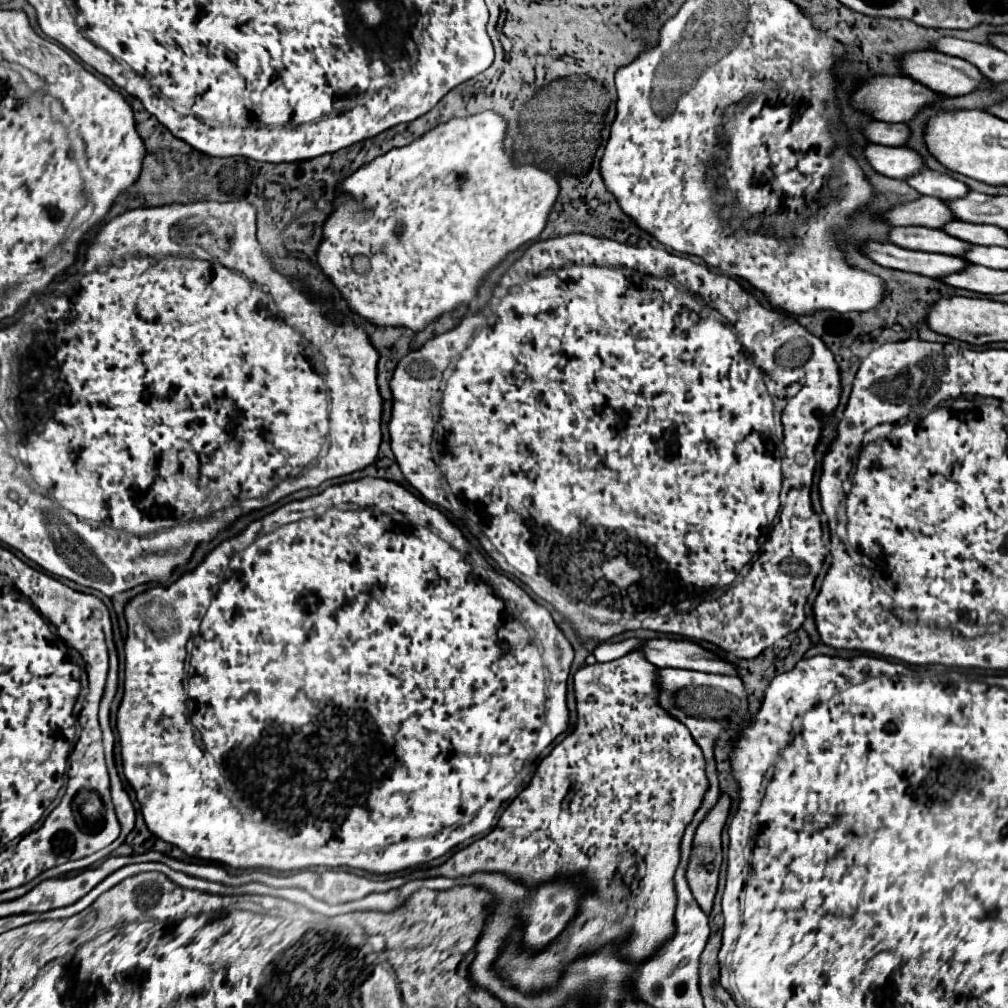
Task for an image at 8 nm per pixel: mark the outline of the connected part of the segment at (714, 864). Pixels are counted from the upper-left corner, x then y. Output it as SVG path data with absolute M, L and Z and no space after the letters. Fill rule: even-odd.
M722 793L718 803L708 813L708 817L702 821L702 825L696 829L696 835L694 835L694 853L692 853L690 867L688 867L688 883L694 893L694 899L698 899L700 907L706 909L706 913L712 911L712 903L714 903L714 895L716 895L716 887L718 887L718 873L720 873L720 865L722 865L722 839L720 839L720 835L726 825L726 819L728 819L730 805L732 805L730 795Z

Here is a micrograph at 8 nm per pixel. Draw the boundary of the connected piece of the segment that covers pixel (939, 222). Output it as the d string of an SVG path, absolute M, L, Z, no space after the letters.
M920 197L912 203L898 205L884 215L892 225L922 225L932 229L942 229L946 223L956 221L956 215L946 203L934 197Z

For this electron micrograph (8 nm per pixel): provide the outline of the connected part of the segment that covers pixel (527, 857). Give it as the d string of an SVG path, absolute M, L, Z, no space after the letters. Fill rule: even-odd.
M630 651L616 661L578 669L574 675L578 705L574 731L540 761L530 785L506 807L498 825L438 867L416 869L408 877L372 881L343 867L339 868L345 871L310 867L300 871L259 869L266 873L250 871L230 875L224 867L212 863L184 863L168 855L164 863L170 869L222 885L258 881L270 887L298 887L330 905L398 889L410 879L502 873L534 893L538 883L582 875L592 889L580 897L569 936L562 932L546 949L530 951L520 949L522 929L514 927L492 969L520 993L530 994L556 987L565 966L589 947L596 949L620 943L627 961L633 966L639 965L666 945L676 931L674 873L680 863L680 841L708 791L702 749L690 731L660 707L658 677L658 669L640 651ZM634 853L644 861L637 856L635 864ZM645 871L646 877L638 878L638 872L642 877ZM628 885L632 889L626 899L628 889L624 887Z

